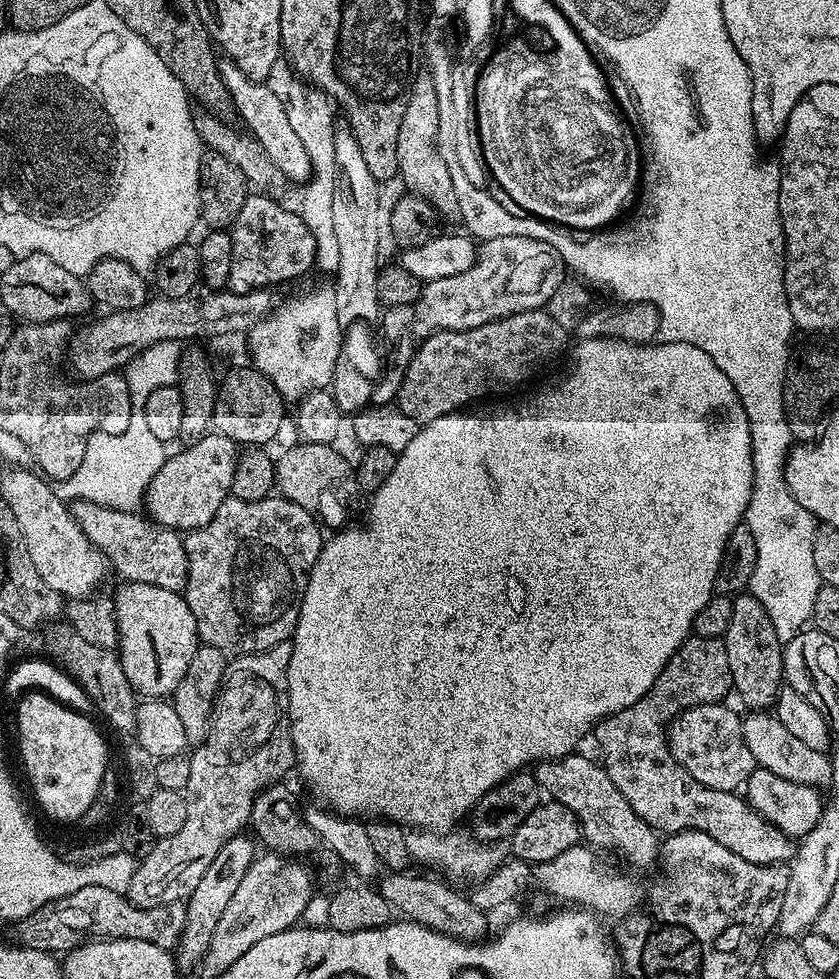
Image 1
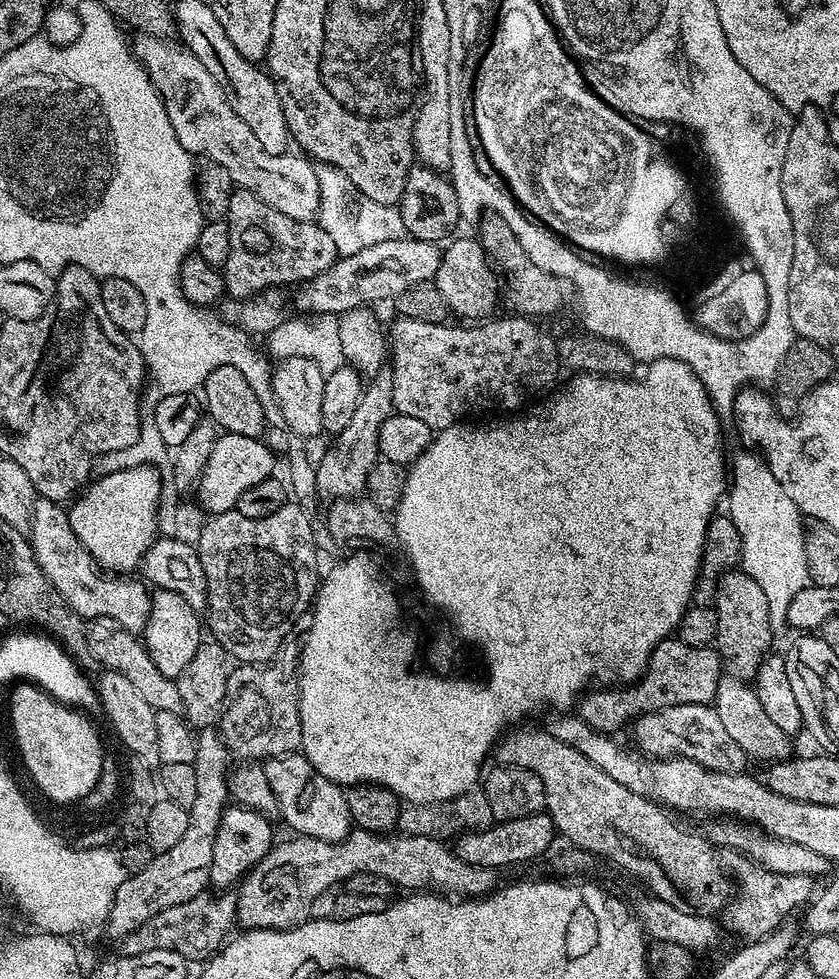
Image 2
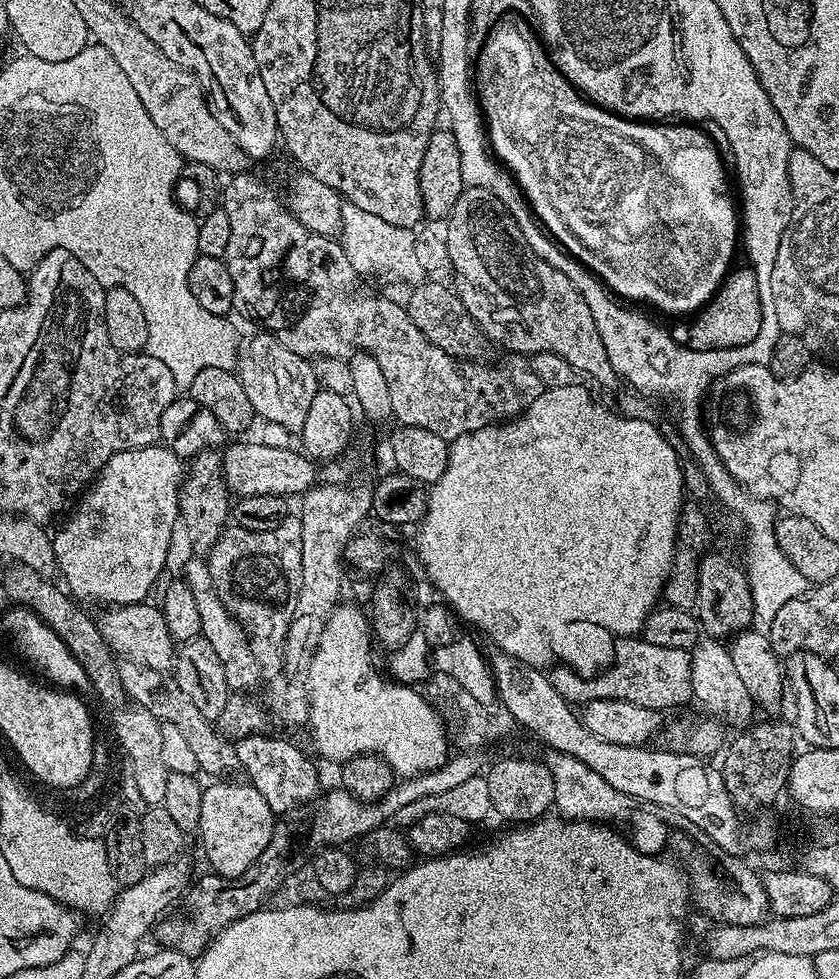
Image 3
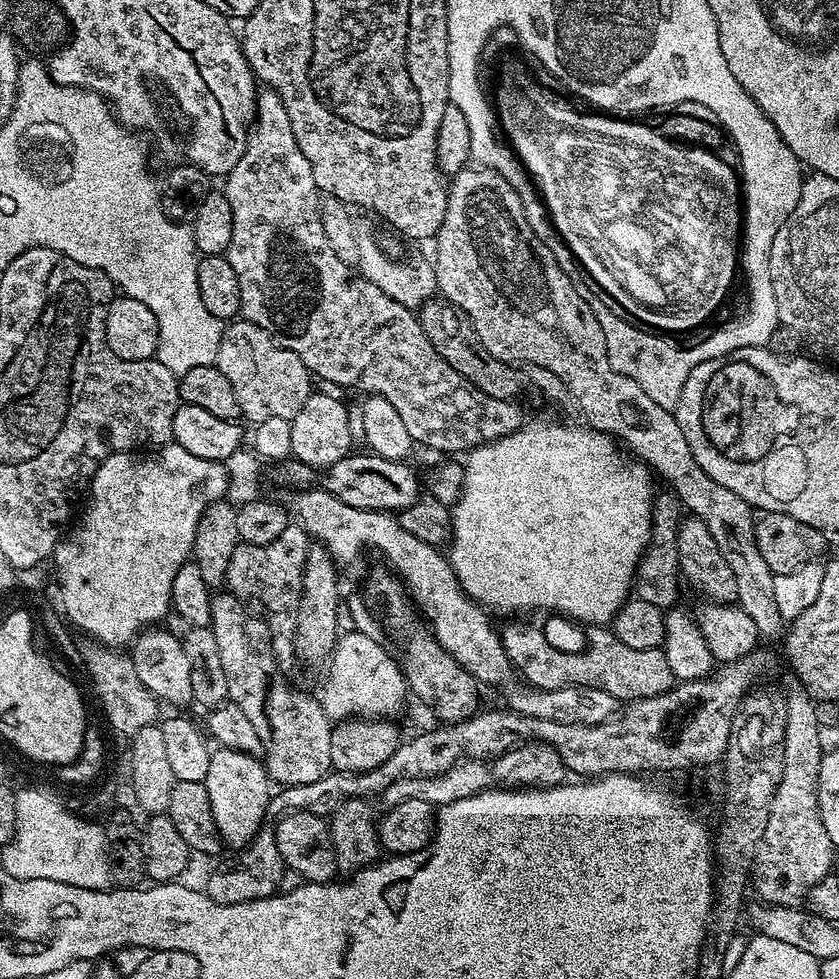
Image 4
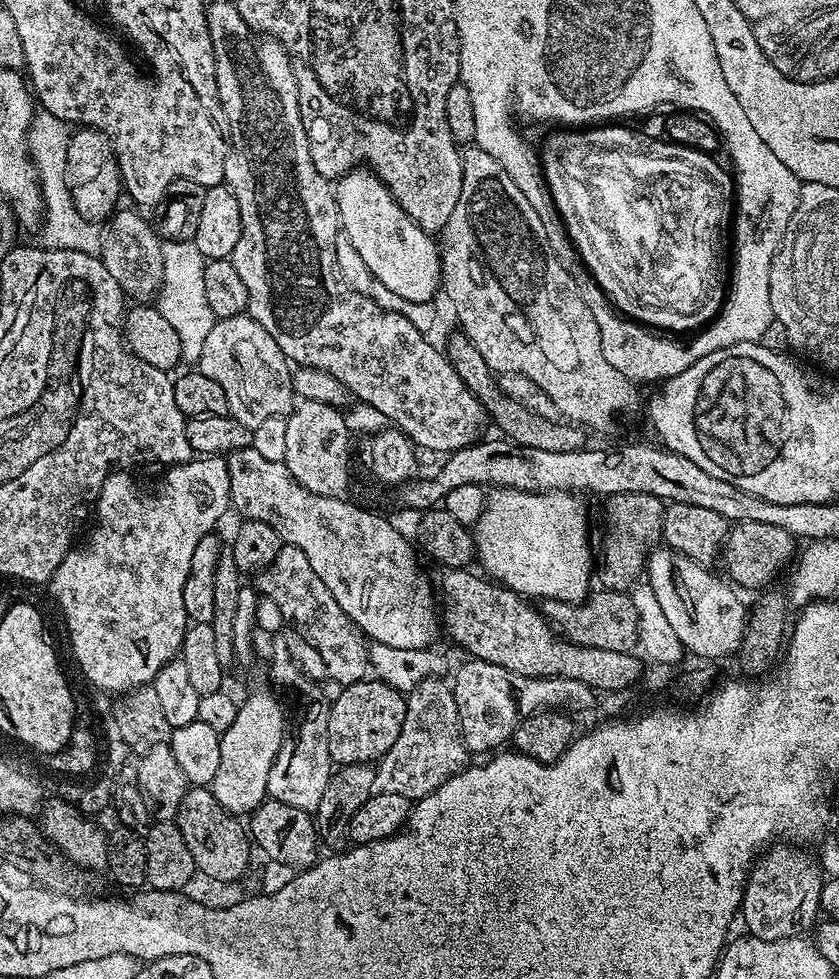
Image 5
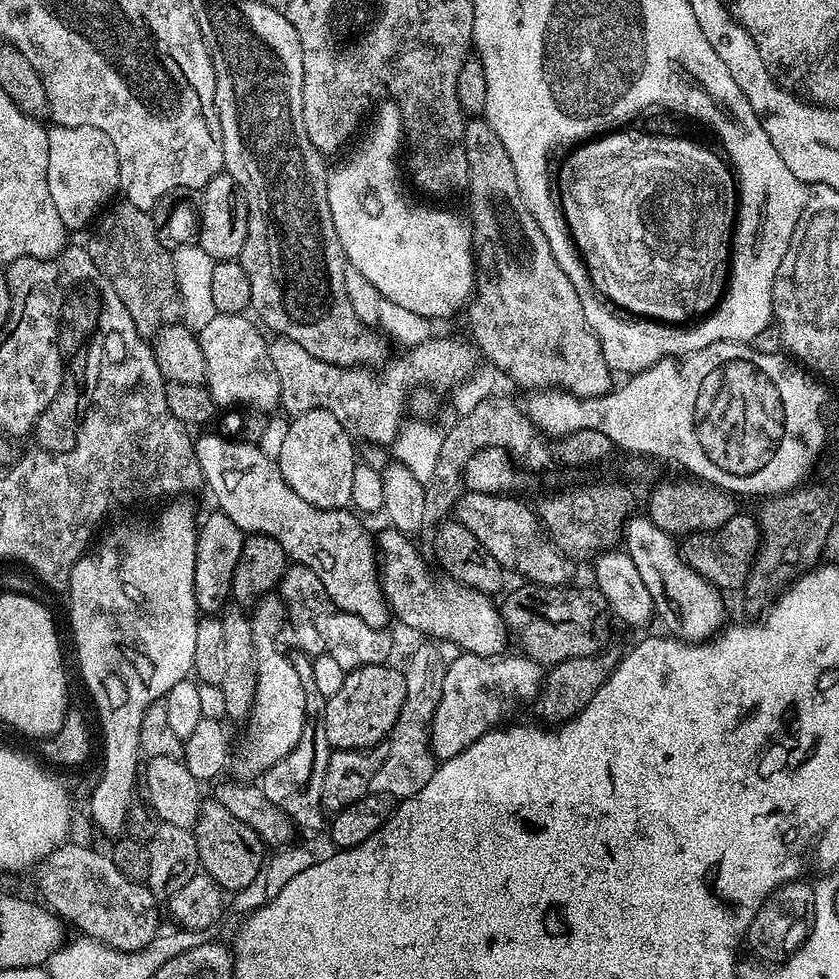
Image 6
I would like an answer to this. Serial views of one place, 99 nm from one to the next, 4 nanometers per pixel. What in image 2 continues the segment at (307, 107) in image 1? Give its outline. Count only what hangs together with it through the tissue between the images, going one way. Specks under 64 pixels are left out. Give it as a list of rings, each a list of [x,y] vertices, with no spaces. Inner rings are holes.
[[[317,163],[318,198],[320,199],[320,215],[318,223],[336,247],[337,257],[358,254],[358,250],[366,250],[366,246],[374,246],[378,242],[405,239],[406,233],[402,214],[396,206],[363,206],[352,208],[354,189],[352,183],[340,170],[329,164]]]

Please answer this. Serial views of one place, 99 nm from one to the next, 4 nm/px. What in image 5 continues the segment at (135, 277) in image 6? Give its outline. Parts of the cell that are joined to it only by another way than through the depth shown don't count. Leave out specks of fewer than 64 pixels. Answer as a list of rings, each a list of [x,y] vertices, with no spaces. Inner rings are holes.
[[[117,211],[107,221],[100,238],[99,257],[101,262],[110,270],[114,282],[118,282],[125,297],[136,302],[148,302],[159,293],[160,283],[166,274],[166,248],[156,229],[148,224],[136,212]]]

